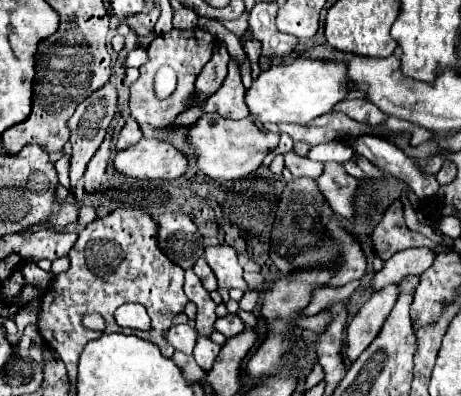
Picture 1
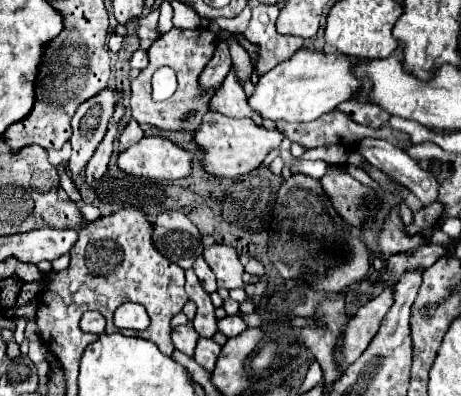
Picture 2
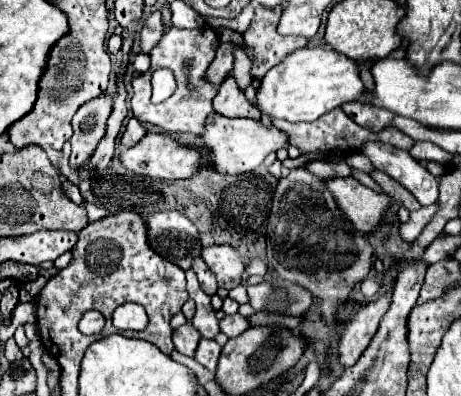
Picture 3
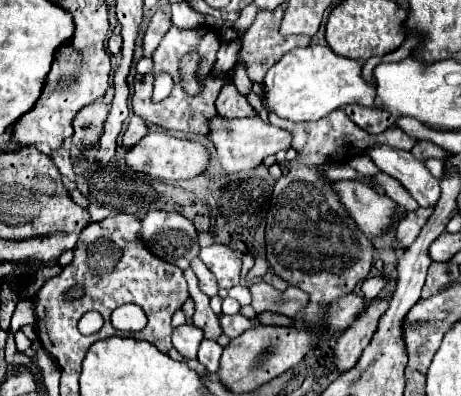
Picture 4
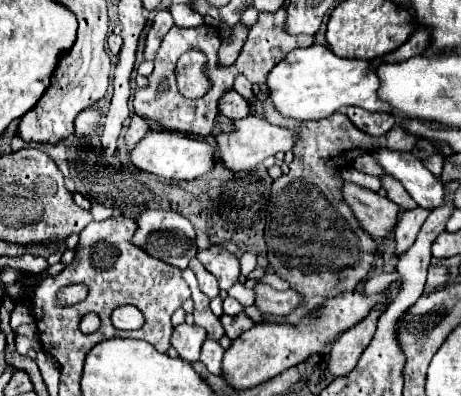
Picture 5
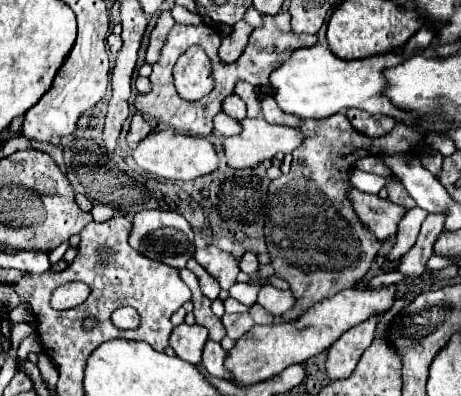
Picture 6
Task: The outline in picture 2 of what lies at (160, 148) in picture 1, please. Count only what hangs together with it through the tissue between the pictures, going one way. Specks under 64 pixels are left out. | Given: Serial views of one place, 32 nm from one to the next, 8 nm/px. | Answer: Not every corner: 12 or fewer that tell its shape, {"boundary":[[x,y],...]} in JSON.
{"boundary":[[144,136],[118,166],[152,180],[186,178],[194,156],[162,136]]}

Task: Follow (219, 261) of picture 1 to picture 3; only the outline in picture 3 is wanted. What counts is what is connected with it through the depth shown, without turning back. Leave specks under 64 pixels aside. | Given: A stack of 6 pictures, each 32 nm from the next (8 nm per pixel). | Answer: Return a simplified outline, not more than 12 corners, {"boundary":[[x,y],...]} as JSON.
{"boundary":[[232,246],[202,248],[220,288],[240,284],[244,264]]}

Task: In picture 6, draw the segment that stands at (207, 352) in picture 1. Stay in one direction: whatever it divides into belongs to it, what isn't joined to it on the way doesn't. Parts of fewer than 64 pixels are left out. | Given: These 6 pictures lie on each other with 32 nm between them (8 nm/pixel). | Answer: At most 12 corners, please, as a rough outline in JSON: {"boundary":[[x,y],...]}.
{"boundary":[[208,340],[202,364],[214,378],[232,380],[226,370],[226,350]]}

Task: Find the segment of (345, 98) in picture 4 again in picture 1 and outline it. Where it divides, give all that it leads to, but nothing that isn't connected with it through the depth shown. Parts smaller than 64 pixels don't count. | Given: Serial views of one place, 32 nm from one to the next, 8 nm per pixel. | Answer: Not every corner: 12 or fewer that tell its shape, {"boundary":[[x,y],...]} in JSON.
{"boundary":[[296,56],[246,92],[250,118],[306,124],[350,90],[344,62]]}

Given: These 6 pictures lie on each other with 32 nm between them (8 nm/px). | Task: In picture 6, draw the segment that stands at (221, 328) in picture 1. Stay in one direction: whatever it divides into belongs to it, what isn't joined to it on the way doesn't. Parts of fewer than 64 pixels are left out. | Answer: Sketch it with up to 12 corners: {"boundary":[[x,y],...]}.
{"boundary":[[224,314],[222,322],[232,340],[254,326],[250,314]]}

